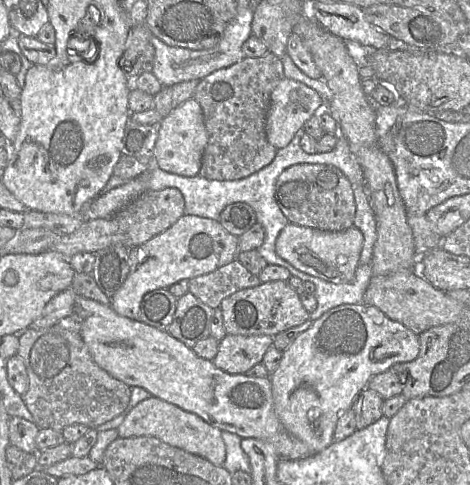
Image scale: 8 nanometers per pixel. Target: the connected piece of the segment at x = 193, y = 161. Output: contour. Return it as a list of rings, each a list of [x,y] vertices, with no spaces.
[[[193,98],[183,102],[164,117],[157,126],[158,137],[153,150],[153,162],[162,170],[186,177],[198,175],[207,145],[203,111]]]

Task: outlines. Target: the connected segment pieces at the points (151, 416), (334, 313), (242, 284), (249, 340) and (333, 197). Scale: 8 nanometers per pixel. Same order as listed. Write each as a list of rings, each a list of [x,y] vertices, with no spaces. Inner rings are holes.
[[[154,396],[138,403],[117,427],[117,431],[119,438],[156,437],[171,446],[201,456],[216,466],[223,466],[225,461],[226,449],[221,430],[196,414]]]
[[[343,304],[332,308],[315,320],[313,324],[307,330],[302,332],[286,350],[282,351],[282,357],[277,368],[270,374],[274,411],[288,433],[306,444],[311,453],[319,453],[335,441],[334,431],[339,417],[345,411],[352,408],[355,399],[368,386],[371,378],[390,370],[394,364],[415,360],[418,357],[419,352],[419,336],[401,323],[387,317],[377,307],[367,304]]]
[[[235,259],[210,273],[191,278],[189,280],[189,291],[201,302],[215,309],[216,307],[220,307],[224,298],[239,290],[255,287],[261,283],[256,275],[249,272],[238,259]]]
[[[226,334],[219,341],[213,364],[229,374],[245,374],[254,365],[261,363],[264,354],[273,344],[273,336],[242,336]]]
[[[296,164],[285,169],[276,181],[276,202],[290,223],[323,231],[343,231],[354,224],[356,203],[351,182],[335,166]]]

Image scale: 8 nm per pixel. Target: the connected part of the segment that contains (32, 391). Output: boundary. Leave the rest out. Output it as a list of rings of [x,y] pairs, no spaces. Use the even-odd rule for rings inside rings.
[[[58,323],[42,329],[28,327],[19,334],[17,355],[25,363],[29,382],[27,392],[21,397],[40,429],[62,431],[73,424],[96,428],[121,414],[129,403],[131,387],[94,362],[79,332],[63,328]]]

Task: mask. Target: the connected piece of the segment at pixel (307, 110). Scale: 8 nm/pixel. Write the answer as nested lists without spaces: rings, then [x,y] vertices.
[[[285,77],[271,94],[266,120],[267,140],[276,149],[286,147],[305,122],[323,109],[323,100],[314,89]]]

